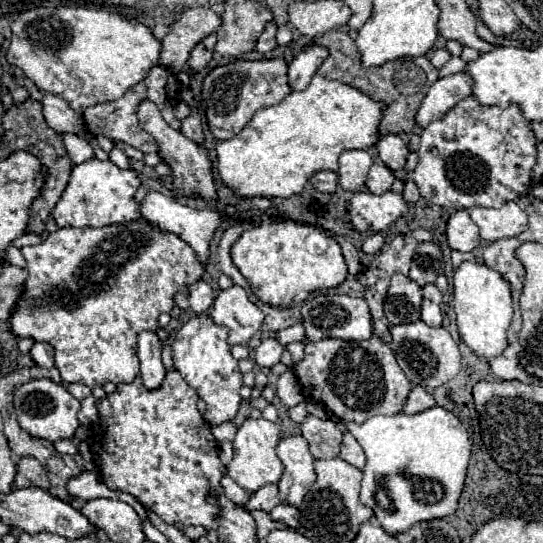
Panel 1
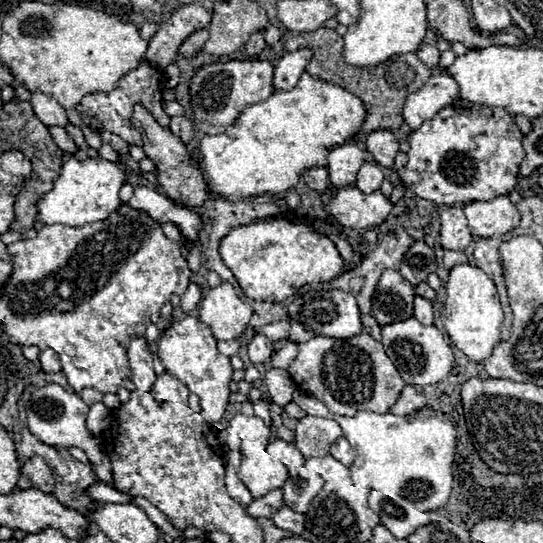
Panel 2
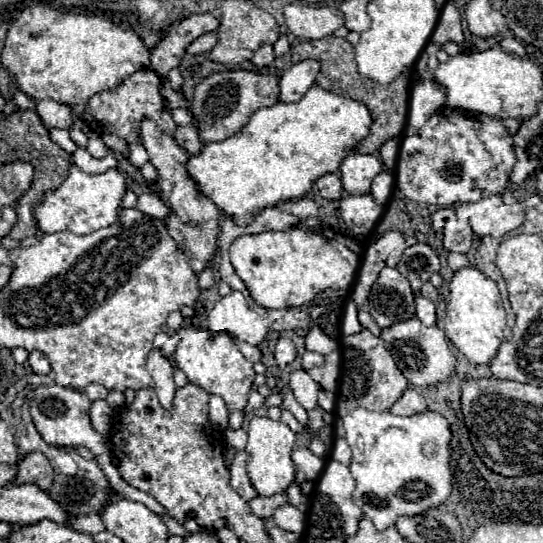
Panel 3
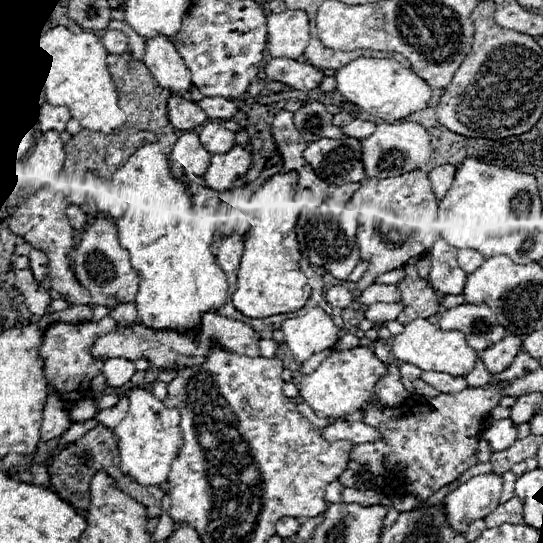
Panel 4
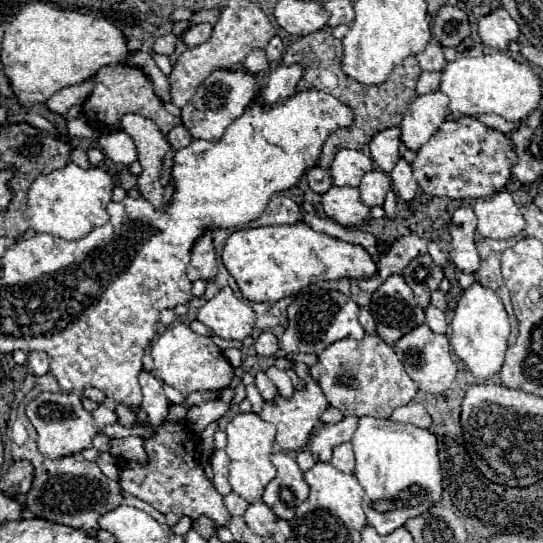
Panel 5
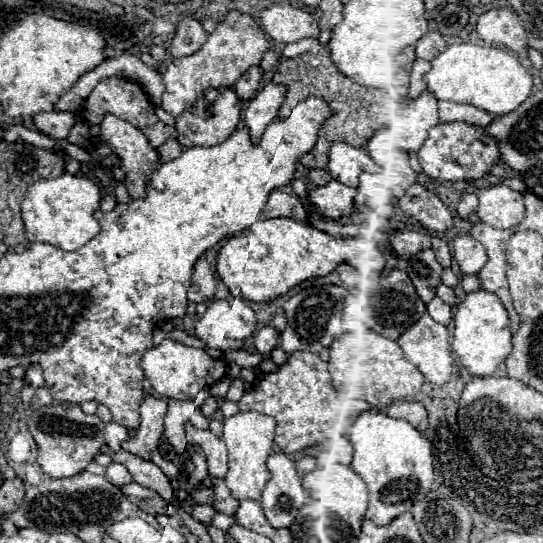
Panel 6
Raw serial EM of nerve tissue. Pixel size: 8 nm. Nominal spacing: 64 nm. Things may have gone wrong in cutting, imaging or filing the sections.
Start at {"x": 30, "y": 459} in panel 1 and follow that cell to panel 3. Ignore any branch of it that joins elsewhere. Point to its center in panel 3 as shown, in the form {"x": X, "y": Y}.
{"x": 35, "y": 470}

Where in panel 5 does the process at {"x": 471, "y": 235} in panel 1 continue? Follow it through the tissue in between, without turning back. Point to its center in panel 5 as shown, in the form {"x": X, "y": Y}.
{"x": 465, "y": 255}

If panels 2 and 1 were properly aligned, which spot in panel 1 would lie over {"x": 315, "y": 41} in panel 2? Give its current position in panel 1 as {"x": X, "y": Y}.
{"x": 323, "y": 45}

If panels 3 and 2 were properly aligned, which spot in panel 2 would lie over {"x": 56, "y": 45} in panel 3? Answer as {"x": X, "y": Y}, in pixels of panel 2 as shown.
{"x": 49, "y": 38}

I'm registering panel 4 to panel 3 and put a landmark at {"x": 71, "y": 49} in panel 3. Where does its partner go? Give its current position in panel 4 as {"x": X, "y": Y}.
{"x": 2, "y": 388}

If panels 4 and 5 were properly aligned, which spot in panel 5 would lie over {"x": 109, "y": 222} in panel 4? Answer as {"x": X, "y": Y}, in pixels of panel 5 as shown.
{"x": 264, "y": 89}

